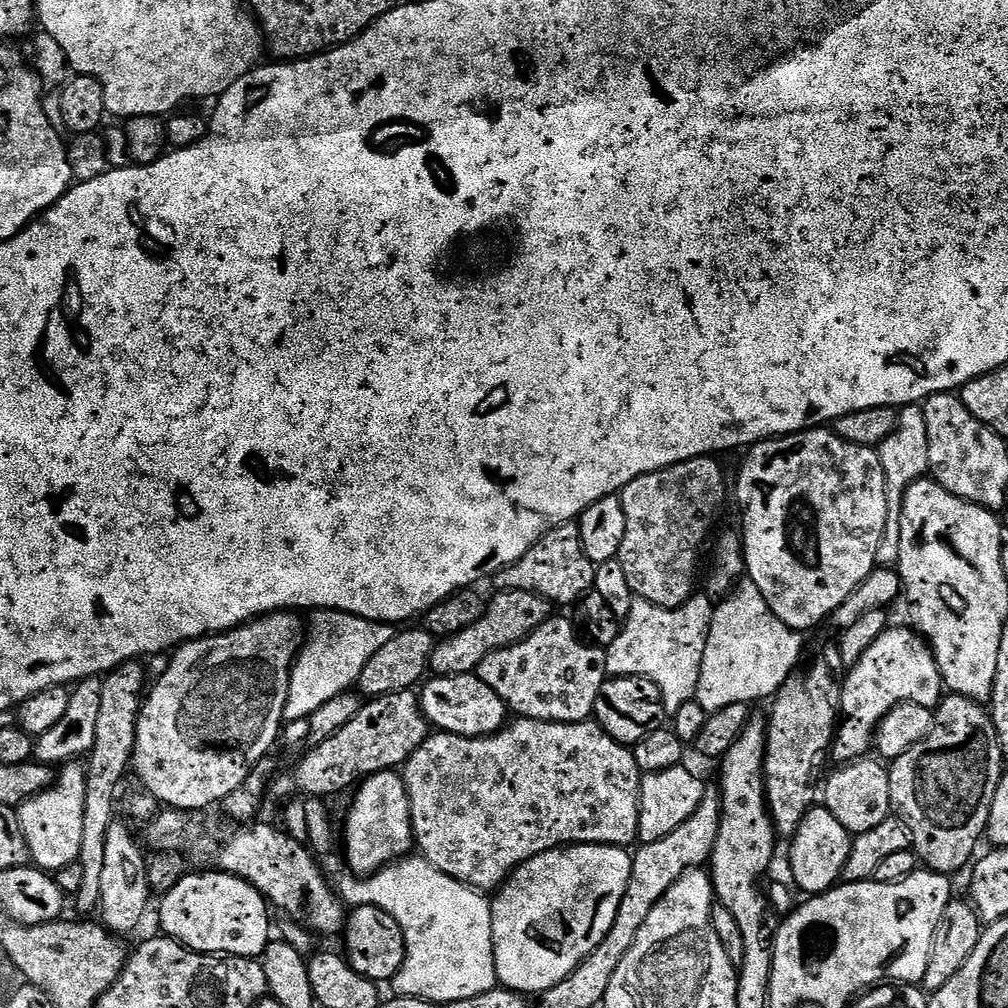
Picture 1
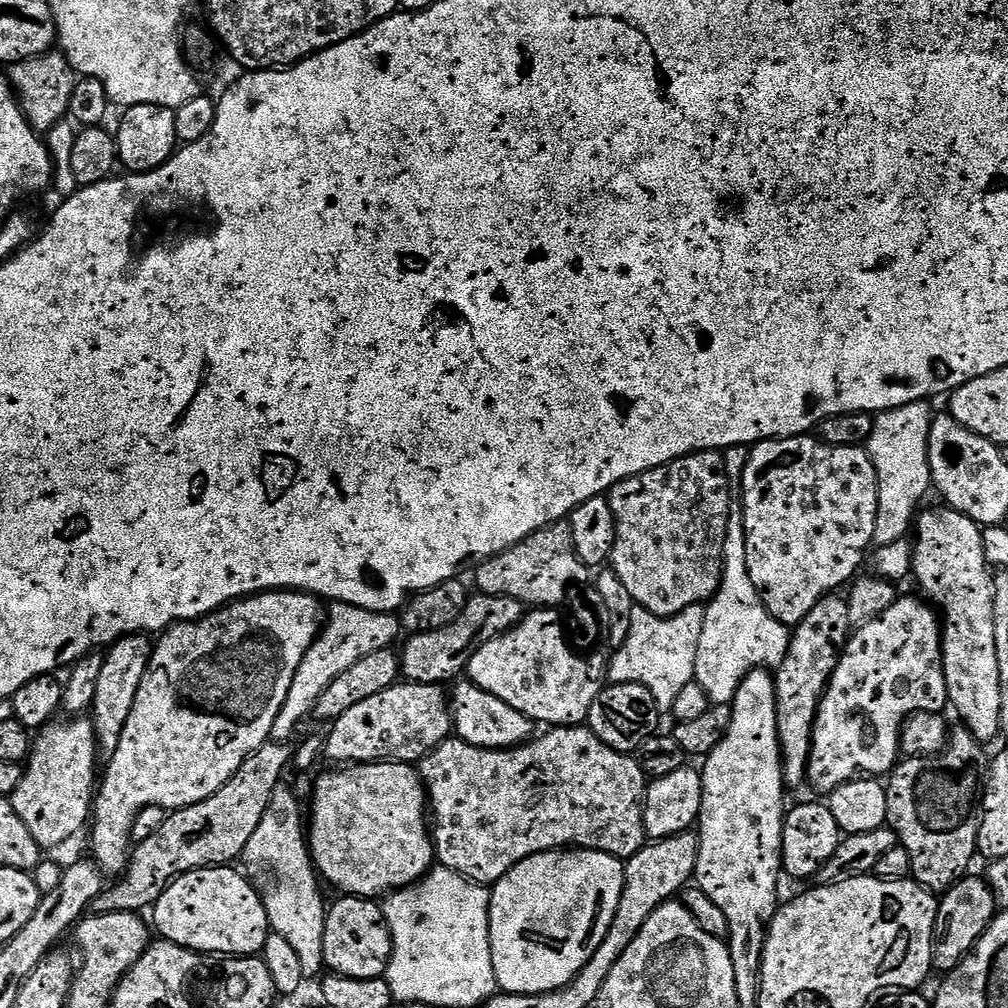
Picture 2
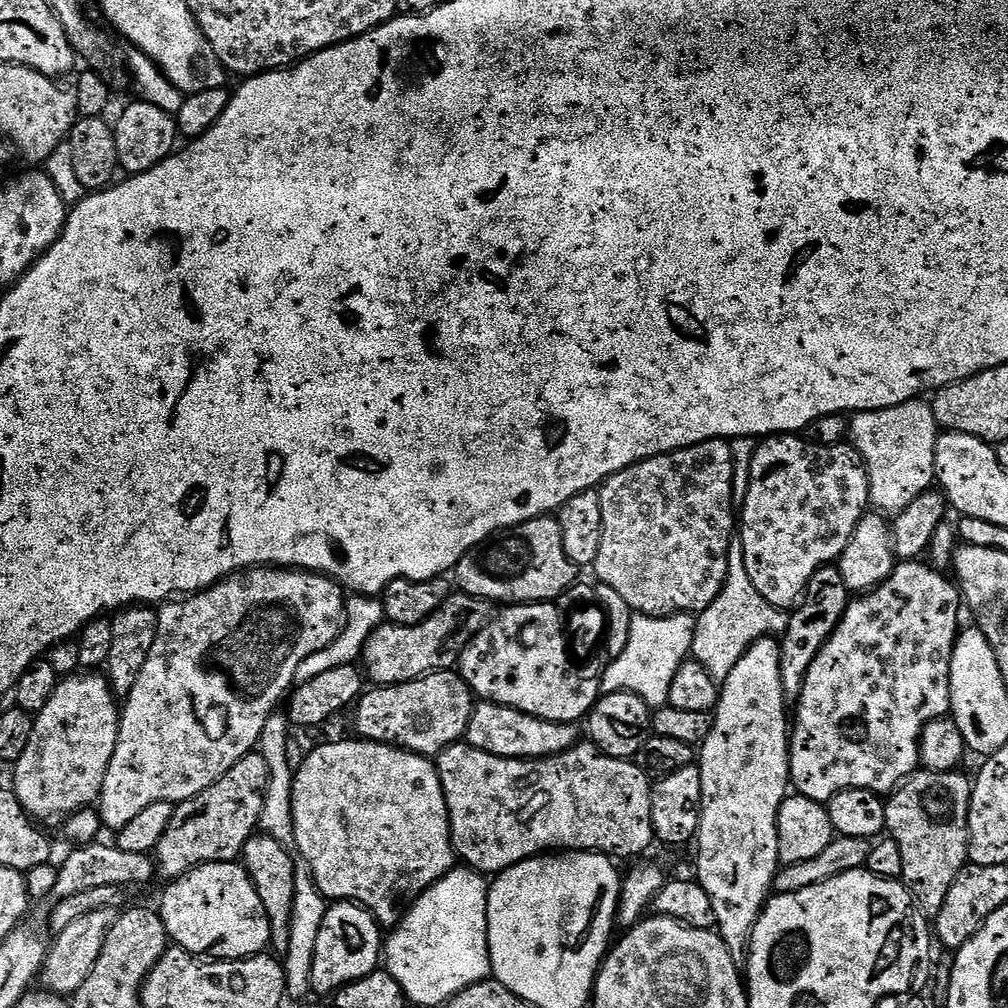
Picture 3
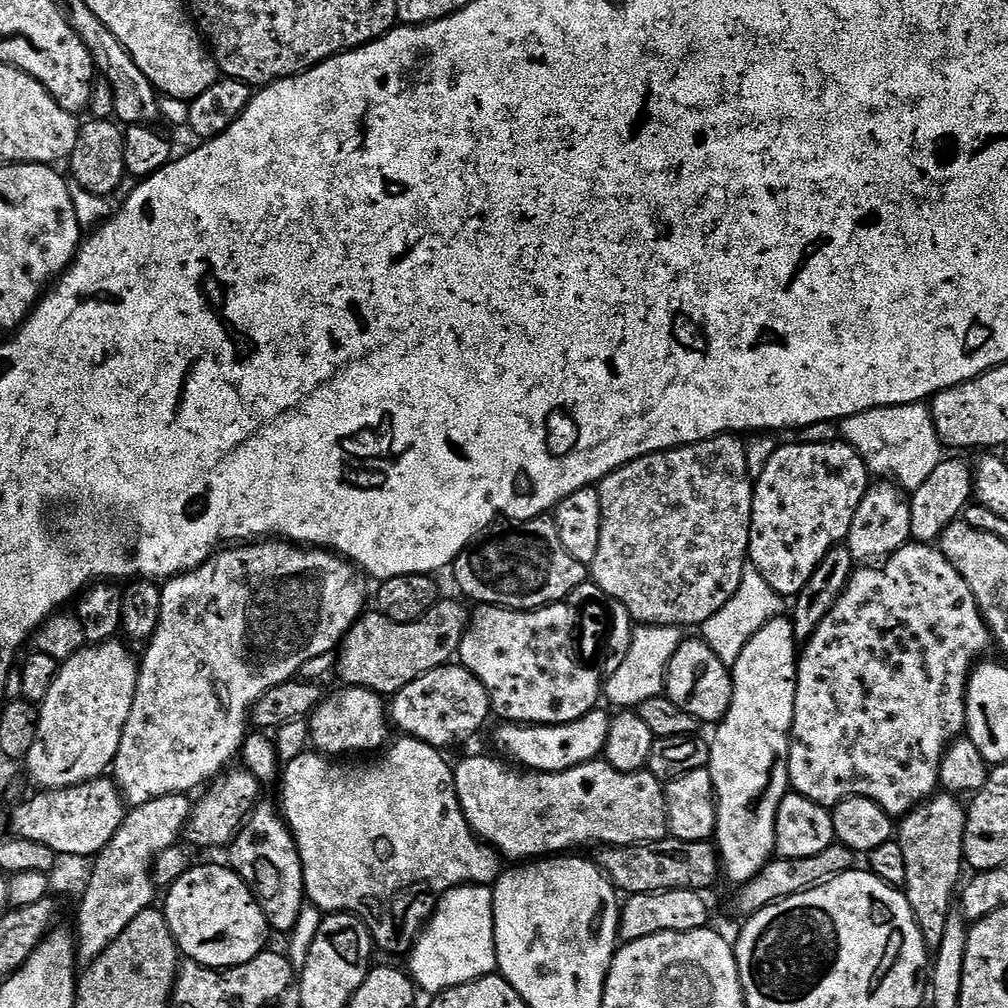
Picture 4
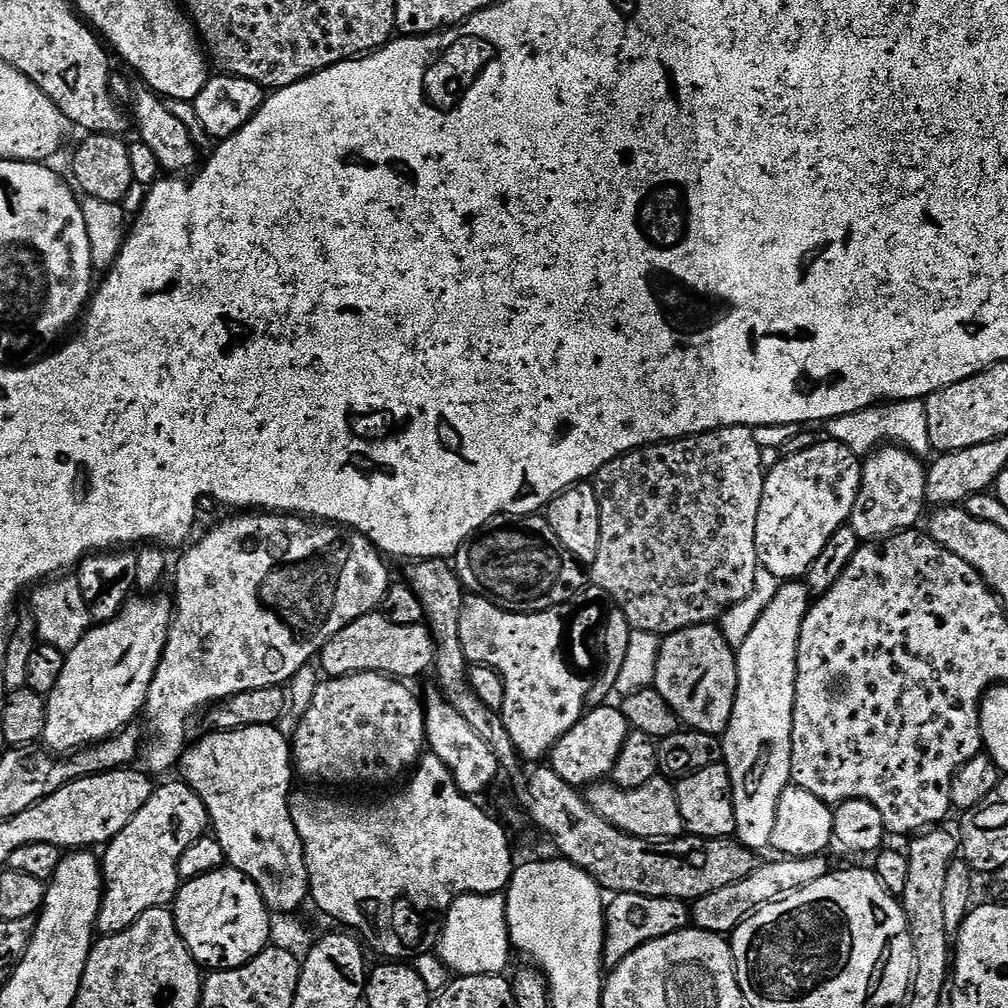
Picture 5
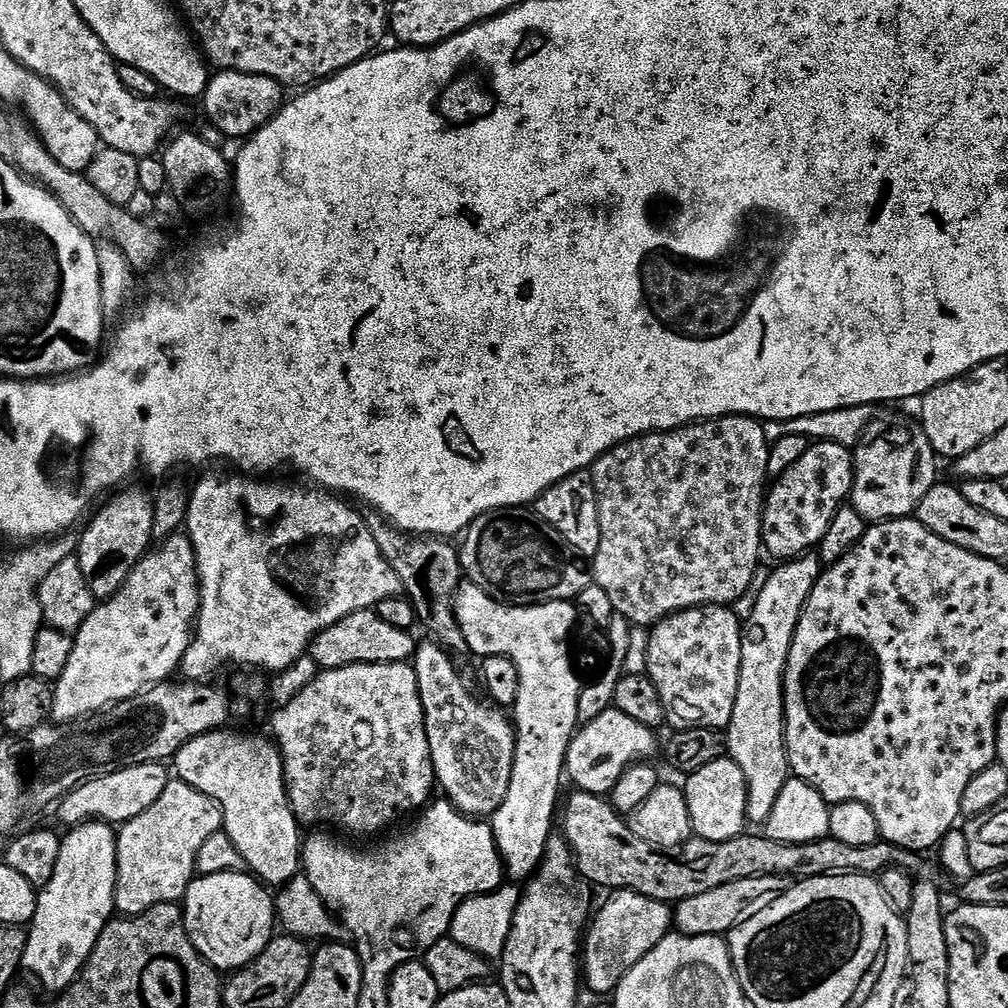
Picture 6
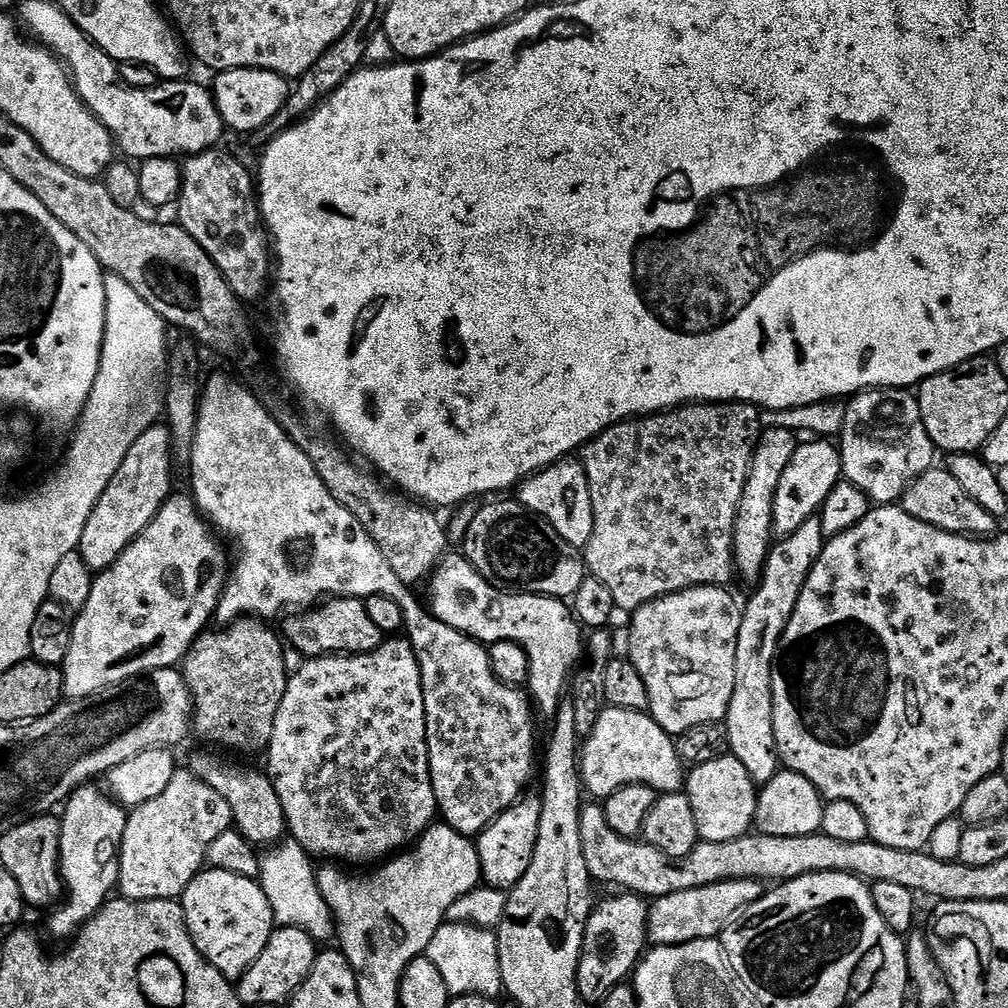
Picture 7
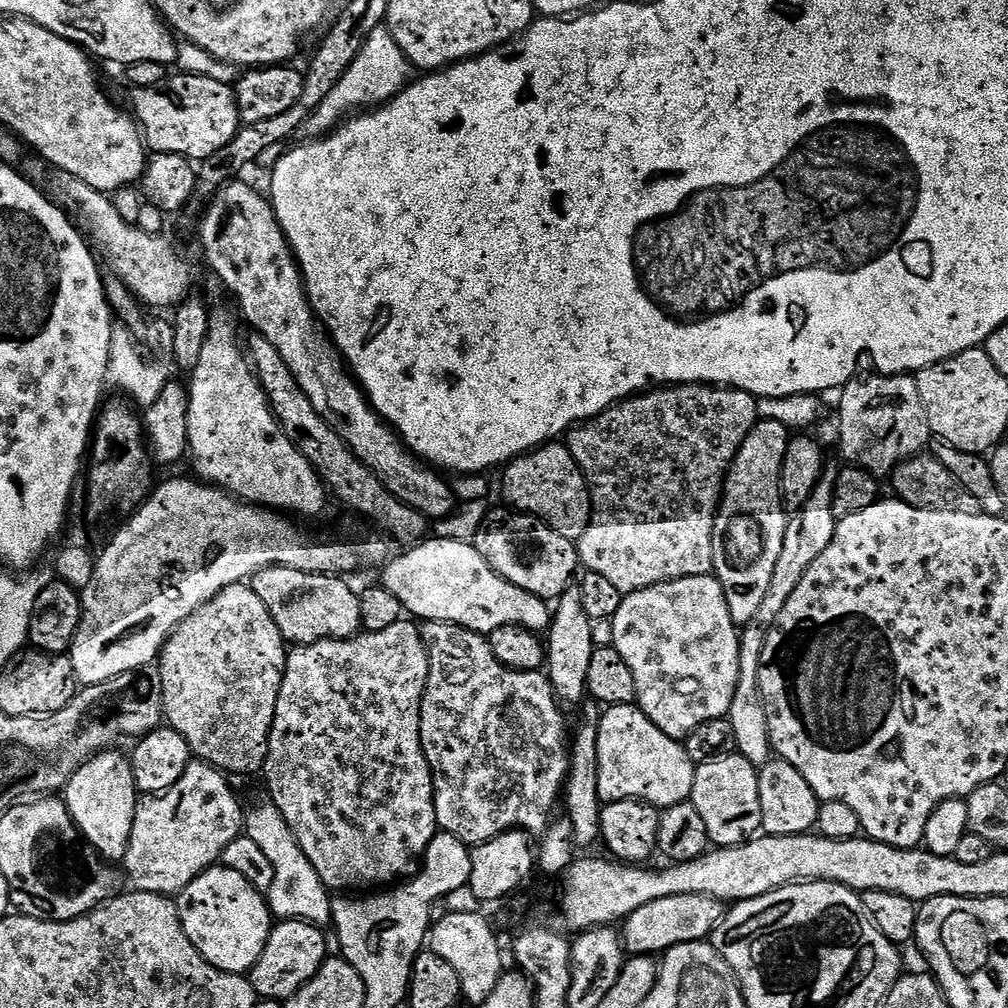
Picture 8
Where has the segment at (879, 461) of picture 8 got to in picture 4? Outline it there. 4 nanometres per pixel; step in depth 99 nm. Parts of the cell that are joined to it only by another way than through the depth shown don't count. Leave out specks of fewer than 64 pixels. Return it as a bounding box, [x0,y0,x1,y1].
[846,482,912,565]

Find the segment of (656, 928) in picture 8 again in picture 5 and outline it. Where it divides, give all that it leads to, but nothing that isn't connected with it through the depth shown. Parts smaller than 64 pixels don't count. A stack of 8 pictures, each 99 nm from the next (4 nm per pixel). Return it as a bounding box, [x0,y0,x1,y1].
[691,854,830,934]

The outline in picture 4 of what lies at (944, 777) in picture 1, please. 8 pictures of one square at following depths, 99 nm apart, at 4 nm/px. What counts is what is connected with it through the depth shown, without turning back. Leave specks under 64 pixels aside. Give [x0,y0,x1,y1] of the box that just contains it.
[898,794,968,950]

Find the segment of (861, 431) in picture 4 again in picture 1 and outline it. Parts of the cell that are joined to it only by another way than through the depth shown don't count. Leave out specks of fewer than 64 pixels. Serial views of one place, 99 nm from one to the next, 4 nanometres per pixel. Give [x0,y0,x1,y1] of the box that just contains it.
[876,407,930,566]

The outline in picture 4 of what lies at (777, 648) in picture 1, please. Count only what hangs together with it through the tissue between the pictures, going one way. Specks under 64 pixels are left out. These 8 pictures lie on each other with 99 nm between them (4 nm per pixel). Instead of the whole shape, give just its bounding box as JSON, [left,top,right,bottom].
[702,566,785,666]

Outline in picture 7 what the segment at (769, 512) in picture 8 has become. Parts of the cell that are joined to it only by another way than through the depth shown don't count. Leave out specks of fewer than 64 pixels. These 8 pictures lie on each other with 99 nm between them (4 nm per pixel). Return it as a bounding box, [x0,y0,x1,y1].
[732,428,798,581]

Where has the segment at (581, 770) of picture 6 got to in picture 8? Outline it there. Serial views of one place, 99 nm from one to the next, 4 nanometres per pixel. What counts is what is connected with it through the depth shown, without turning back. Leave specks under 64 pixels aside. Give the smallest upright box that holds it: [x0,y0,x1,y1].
[597,704,697,810]

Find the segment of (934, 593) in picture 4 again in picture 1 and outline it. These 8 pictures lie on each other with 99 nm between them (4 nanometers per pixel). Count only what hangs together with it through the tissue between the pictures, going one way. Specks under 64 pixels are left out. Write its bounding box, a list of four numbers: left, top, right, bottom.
[830,626,945,765]

